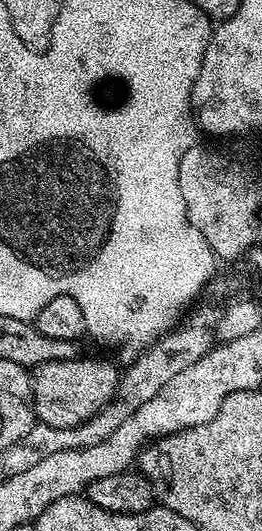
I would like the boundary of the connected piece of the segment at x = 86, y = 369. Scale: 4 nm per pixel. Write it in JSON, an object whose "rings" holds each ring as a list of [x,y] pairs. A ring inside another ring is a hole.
{"rings":[[[96,359],[48,361],[32,371],[32,398],[37,422],[47,423],[61,431],[69,431],[87,423],[92,416],[110,406],[118,394],[119,368]]]}

